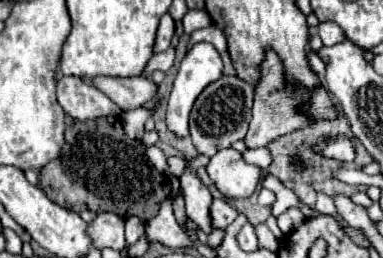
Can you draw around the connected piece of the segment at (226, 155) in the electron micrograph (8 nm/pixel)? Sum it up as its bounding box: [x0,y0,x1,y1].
[206,148,262,198]

